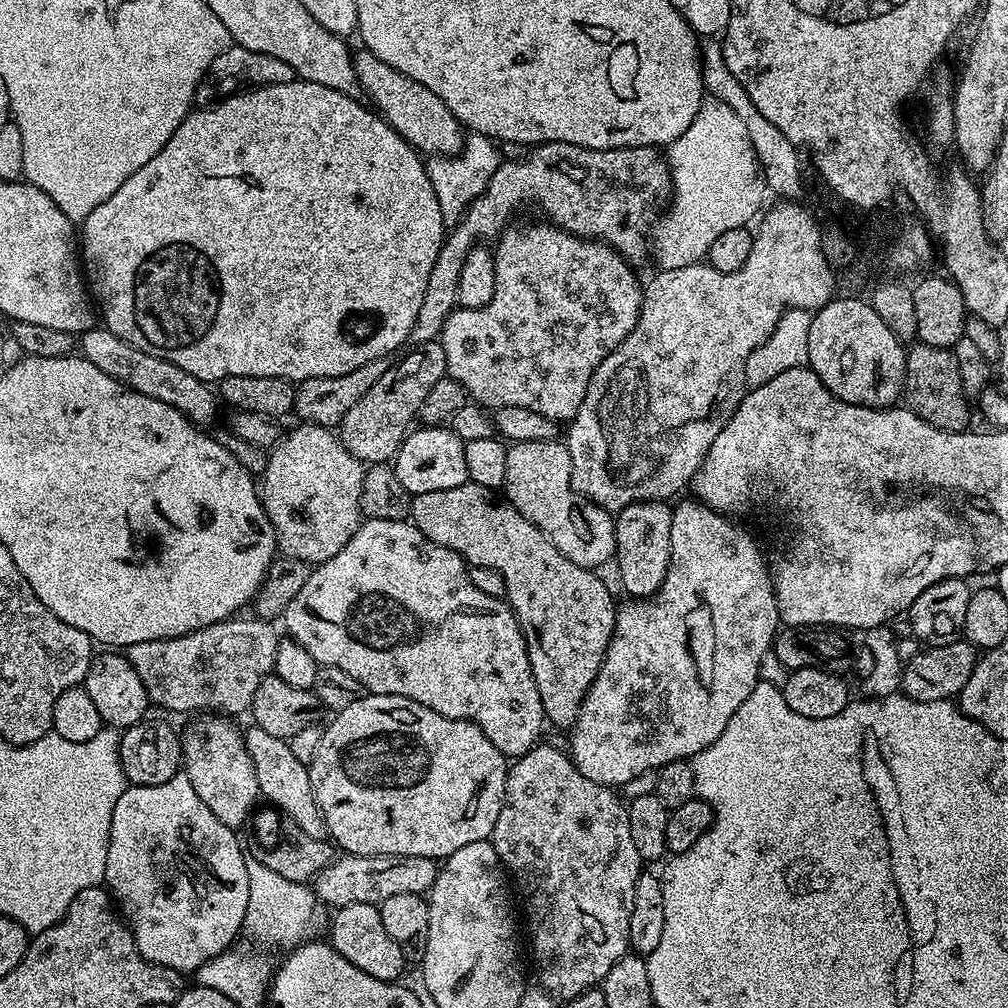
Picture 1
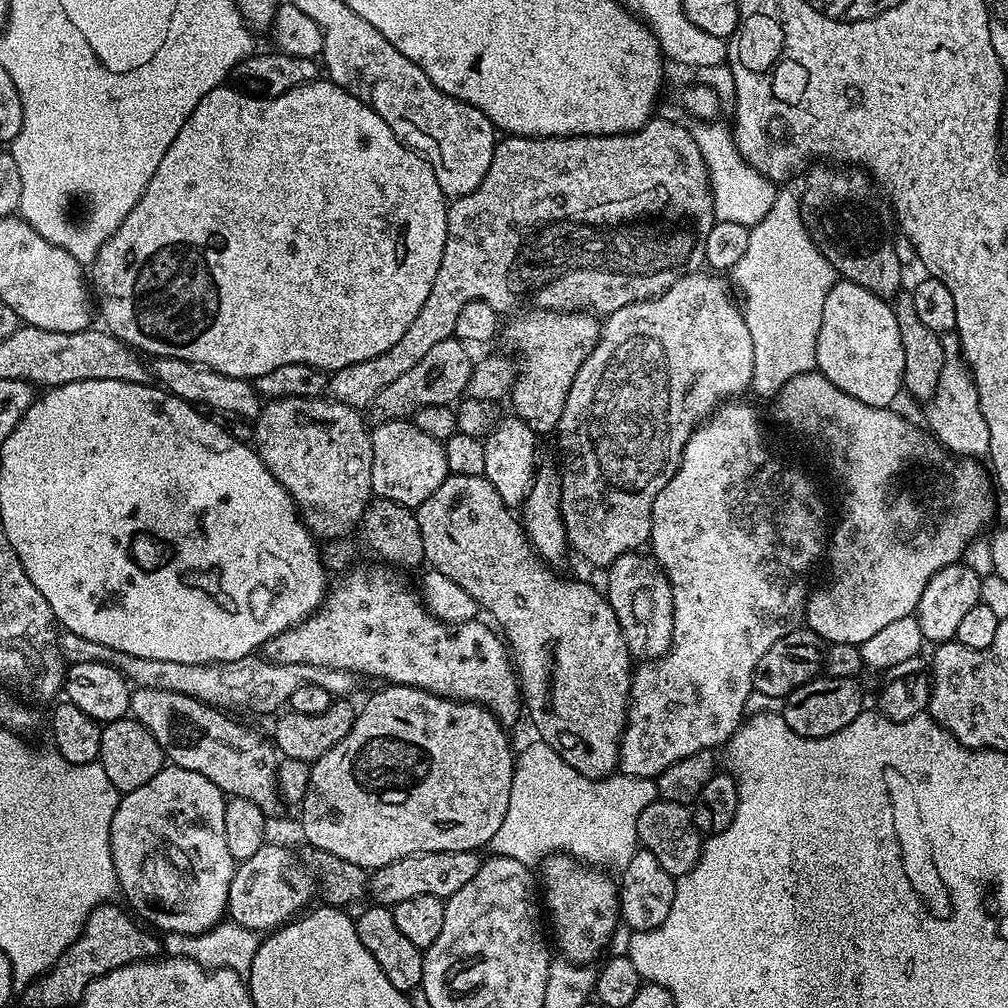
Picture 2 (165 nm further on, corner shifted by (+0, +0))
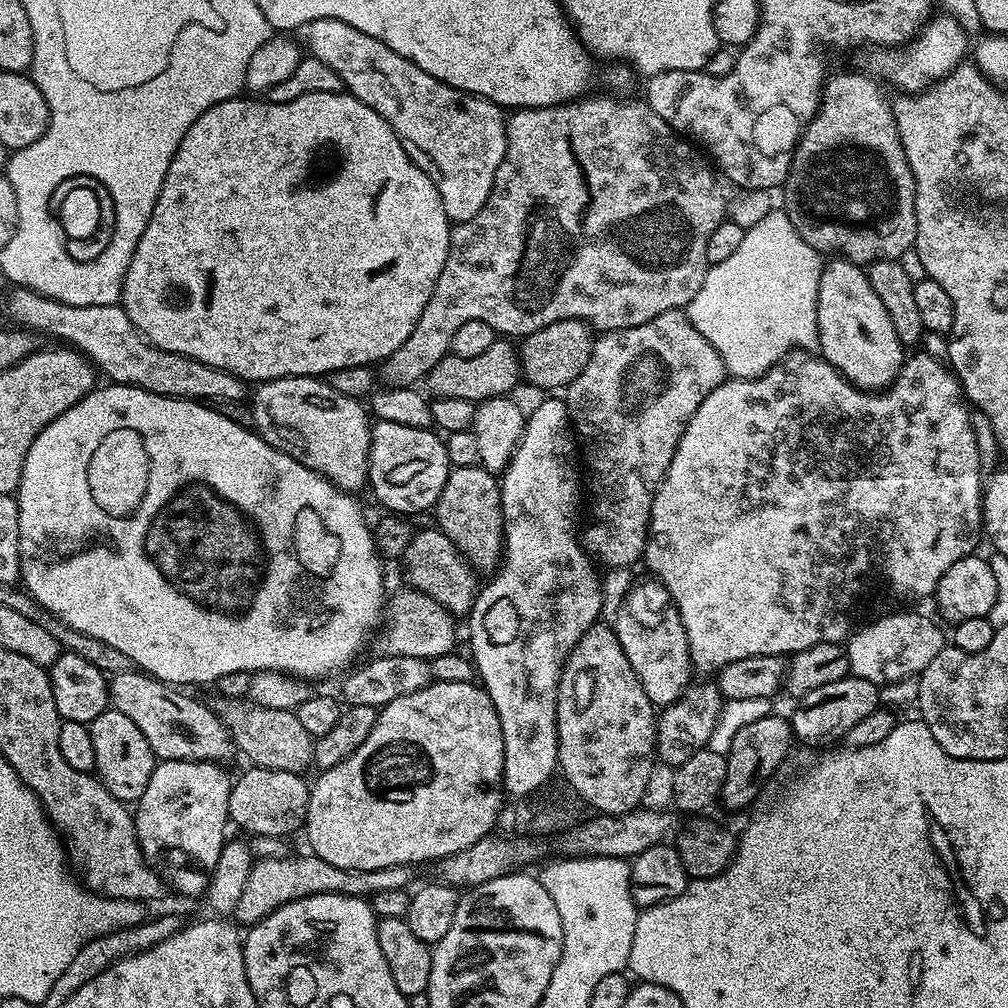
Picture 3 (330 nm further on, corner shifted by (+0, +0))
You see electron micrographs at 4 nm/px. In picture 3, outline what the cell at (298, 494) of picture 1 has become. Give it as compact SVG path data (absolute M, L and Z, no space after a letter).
M283 376L277 380L266 380L250 396L254 412L254 431L270 446L290 454L302 466L325 476L335 488L349 494L359 493L360 487L368 484L368 455L372 445L372 424L370 412L361 401L338 394L323 379L315 376Z

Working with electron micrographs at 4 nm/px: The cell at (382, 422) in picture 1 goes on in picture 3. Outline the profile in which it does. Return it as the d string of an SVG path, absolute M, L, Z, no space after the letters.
M498 338L485 350L478 354L478 358L458 358L446 355L434 370L430 370L426 377L427 391L436 398L466 398L473 402L489 400L495 396L509 395L516 383L521 383L520 357L518 348L511 339Z

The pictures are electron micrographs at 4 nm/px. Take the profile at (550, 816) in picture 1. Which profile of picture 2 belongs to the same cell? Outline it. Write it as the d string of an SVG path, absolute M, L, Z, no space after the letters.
M565 854L551 855L539 865L542 904L552 915L552 928L556 931L556 944L563 959L588 964L603 948L605 951L611 945L612 935L621 923L620 890L617 881L606 873Z

